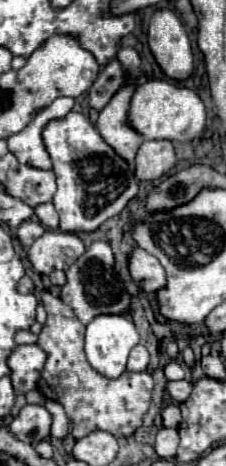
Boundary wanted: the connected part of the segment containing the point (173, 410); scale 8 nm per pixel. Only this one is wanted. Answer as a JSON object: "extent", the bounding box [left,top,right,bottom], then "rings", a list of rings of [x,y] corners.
{"extent":[162,403,182,427],"rings":[[[168,403],[166,409],[164,409],[164,413],[162,413],[162,419],[164,419],[166,427],[178,427],[178,423],[182,419],[180,417],[180,409],[174,403]]]}

